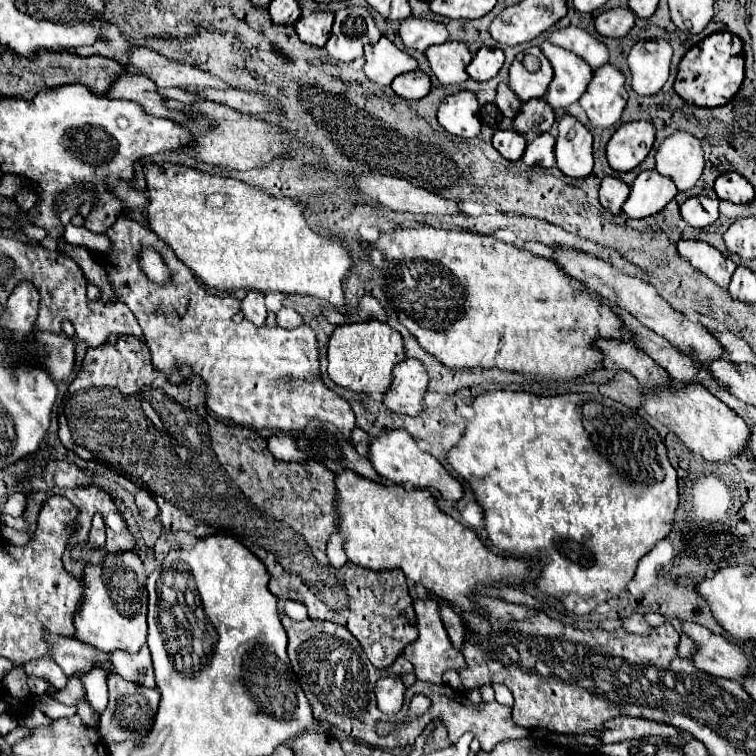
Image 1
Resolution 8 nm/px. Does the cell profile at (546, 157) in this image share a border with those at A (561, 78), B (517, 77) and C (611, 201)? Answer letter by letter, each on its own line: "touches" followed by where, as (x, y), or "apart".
A: apart
B: apart
C: apart

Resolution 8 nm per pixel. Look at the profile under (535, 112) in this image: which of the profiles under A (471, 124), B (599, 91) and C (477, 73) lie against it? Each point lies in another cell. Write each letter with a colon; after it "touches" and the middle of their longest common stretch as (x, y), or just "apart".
A: apart
B: apart
C: apart

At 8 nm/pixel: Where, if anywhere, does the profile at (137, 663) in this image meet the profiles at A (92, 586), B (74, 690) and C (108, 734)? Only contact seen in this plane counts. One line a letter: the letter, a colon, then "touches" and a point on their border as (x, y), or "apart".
A: touches (126, 651)
B: apart
C: touches (131, 680)

